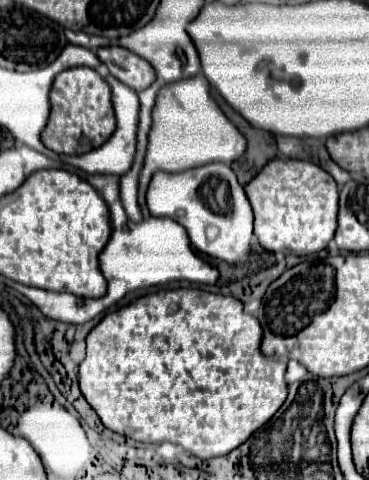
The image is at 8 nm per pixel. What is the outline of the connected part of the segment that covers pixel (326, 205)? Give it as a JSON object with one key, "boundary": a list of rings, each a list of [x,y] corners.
{"boundary":[[[291,158],[271,160],[245,186],[245,194],[255,212],[255,236],[269,252],[307,256],[323,250],[335,236],[339,188],[333,178],[313,162]]]}

